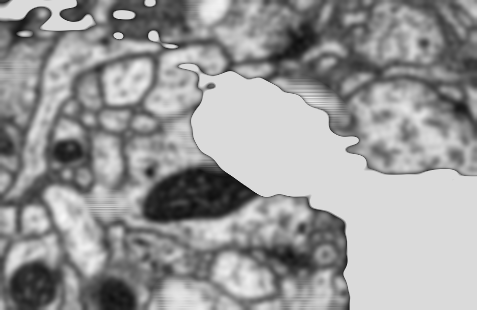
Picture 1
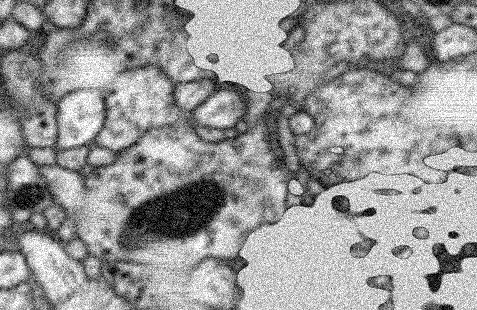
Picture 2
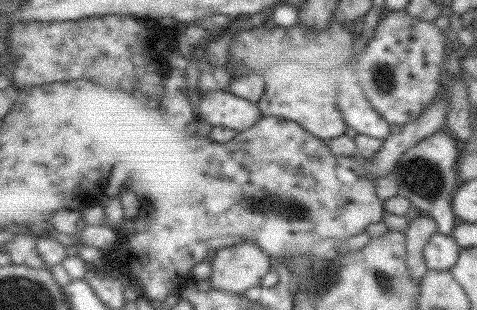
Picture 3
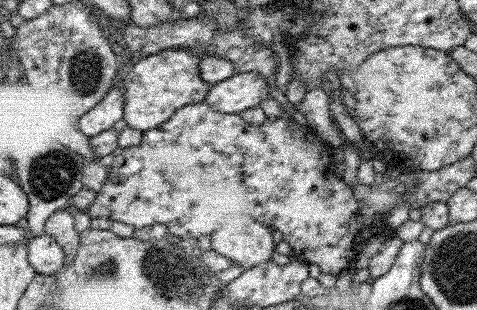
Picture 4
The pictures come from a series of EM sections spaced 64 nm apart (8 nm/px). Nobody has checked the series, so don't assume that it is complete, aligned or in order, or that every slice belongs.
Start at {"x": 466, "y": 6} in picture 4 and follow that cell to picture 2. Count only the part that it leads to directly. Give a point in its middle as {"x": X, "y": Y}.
{"x": 457, "y": 39}

